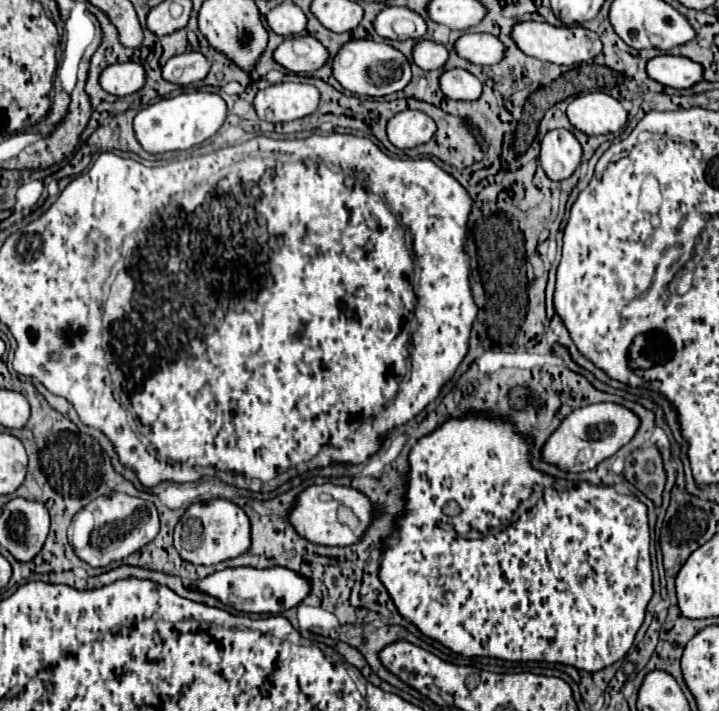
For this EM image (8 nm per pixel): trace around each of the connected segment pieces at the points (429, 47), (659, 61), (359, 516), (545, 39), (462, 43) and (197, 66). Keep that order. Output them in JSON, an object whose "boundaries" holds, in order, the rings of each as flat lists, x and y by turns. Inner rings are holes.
{"boundaries":[[[418,41,414,47,414,63,418,67,422,67,424,71,432,71,432,69,442,69,448,61,448,49,440,43,434,41]],[[658,55,648,61,646,65,648,75,674,89,690,89,698,81,702,81,702,65,696,61,690,61,688,57,676,57,676,55]],[[324,483,324,485,312,485,300,495,296,509,292,509,290,513,290,523,310,543,332,545,332,547,350,547,360,541,364,531,372,525,374,517,376,513,374,513,372,501,364,493,350,489,350,487,338,487,332,483],[340,509,348,509,352,513,352,525,346,525,338,519]],[[526,21,518,23,512,31,512,39,520,47,522,53,536,57,540,61,556,63,556,65,578,65,584,61,594,59,596,55,602,53,602,41,594,31,588,31,580,25,572,27,552,27,548,23,536,23,536,21]],[[466,33,458,39,456,51,474,65,496,65,502,61,506,47,498,37,488,33]],[[192,51,192,53,182,53,182,55,172,57,164,65,162,75,170,83,188,85,188,83,194,83,194,81,204,79,208,75,208,71,210,71,208,59,202,53]]]}

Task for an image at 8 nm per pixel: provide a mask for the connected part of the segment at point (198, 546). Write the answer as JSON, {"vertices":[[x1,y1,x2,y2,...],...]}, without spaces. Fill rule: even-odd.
{"vertices":[[228,499,194,503,186,509,174,529,174,547,178,555,192,565,216,565,220,561,240,557,250,549,250,519]]}

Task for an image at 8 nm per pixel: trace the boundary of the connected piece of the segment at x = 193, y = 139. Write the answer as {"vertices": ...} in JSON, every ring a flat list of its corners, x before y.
{"vertices":[[194,91,194,93,182,93,172,99,162,99,142,109,134,117,134,133,144,151,166,153,176,149,190,149,192,145,206,141,222,127,224,119,226,119,226,103,220,95]]}

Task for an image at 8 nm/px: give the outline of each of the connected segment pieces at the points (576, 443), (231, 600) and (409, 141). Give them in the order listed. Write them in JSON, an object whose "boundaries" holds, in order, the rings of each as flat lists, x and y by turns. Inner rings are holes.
{"boundaries":[[[596,403,596,405,574,409,570,415,562,419,558,429,544,443,542,461,556,465,560,471,570,471,570,473,582,473,594,469,600,461,612,457,620,447,624,447,638,431,638,425,640,419,632,411,624,409,622,405],[594,427,604,427,604,431,600,431,600,437,588,435,588,431]],[[236,567,236,569,224,569,216,571,204,579,196,579,186,585,188,589,204,591,224,605,246,611,246,613,260,613,260,615,278,615,286,609,296,607,308,593,310,593,310,581,290,569,284,567,272,567,272,569,254,569,254,567]],[[402,111,388,121,388,139,394,147,408,149,430,141,436,133,436,123,422,111]]]}

